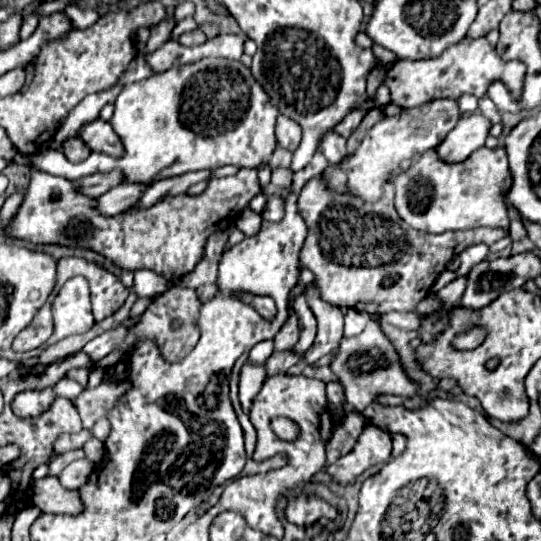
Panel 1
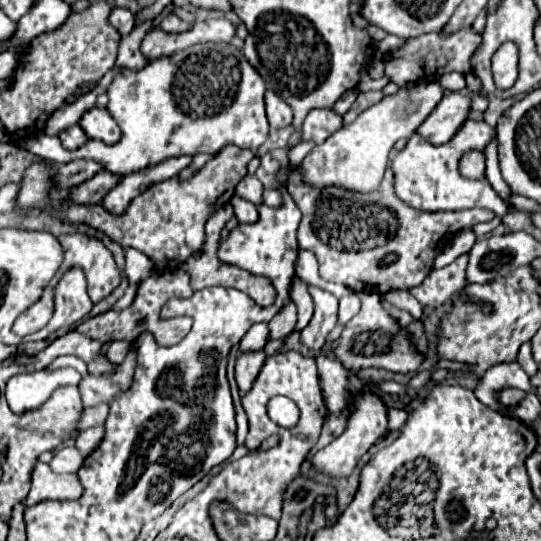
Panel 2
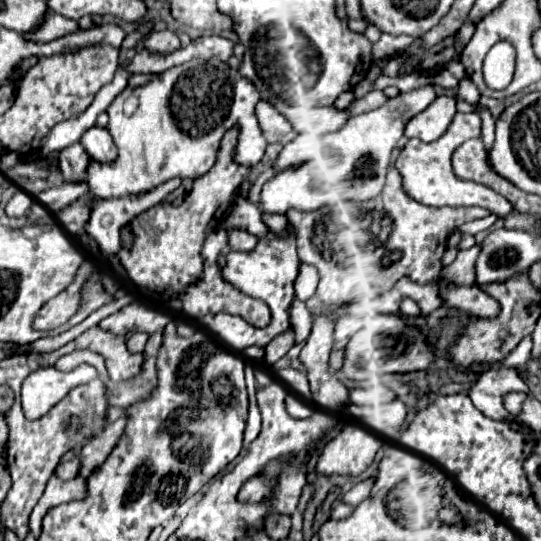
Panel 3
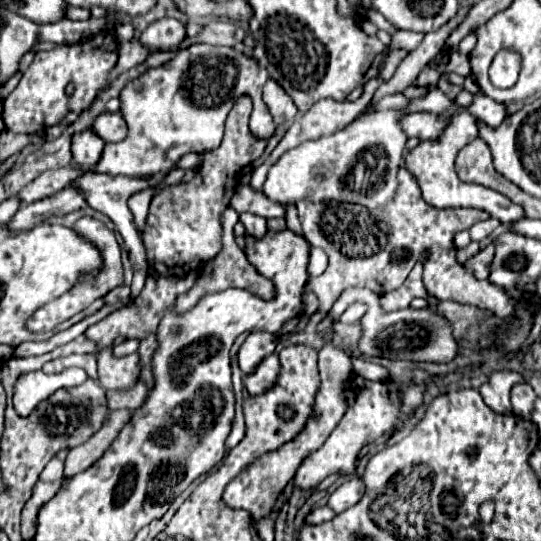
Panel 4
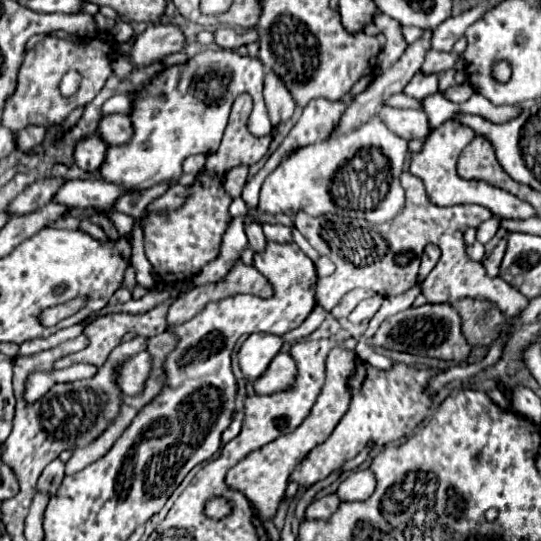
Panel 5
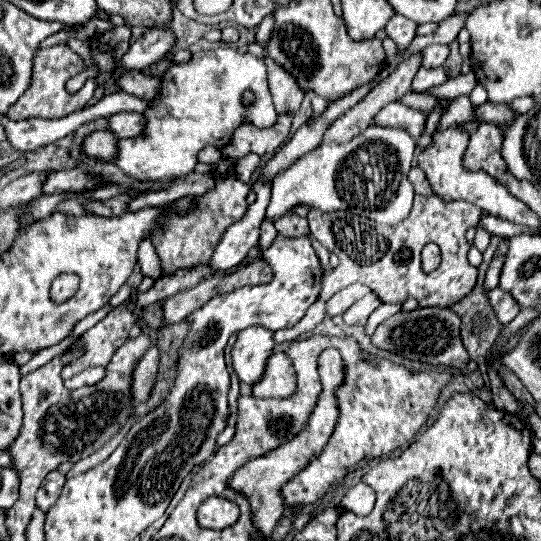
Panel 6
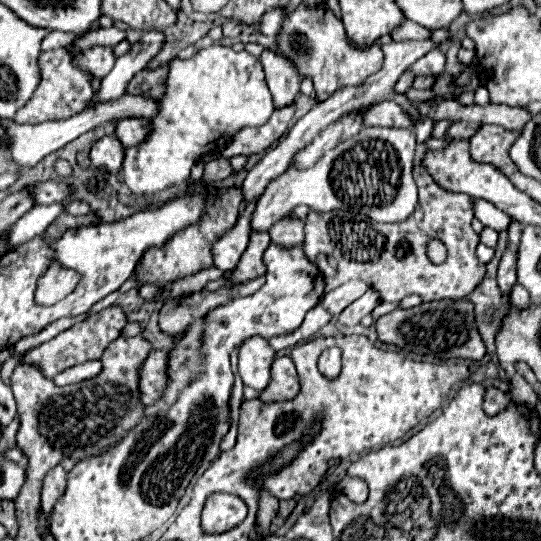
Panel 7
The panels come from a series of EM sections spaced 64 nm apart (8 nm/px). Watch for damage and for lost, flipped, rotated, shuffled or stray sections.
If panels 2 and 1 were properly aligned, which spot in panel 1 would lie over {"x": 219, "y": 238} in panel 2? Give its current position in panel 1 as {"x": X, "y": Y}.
{"x": 227, "y": 255}

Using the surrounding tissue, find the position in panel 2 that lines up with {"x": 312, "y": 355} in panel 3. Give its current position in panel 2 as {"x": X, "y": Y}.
{"x": 319, "y": 334}

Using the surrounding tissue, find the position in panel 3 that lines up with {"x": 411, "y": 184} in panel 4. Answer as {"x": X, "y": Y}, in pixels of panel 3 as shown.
{"x": 408, "y": 182}

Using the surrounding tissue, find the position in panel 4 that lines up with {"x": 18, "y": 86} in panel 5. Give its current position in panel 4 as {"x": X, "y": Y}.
{"x": 20, "y": 94}

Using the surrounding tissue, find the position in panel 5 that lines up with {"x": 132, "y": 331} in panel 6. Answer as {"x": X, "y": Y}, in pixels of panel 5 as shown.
{"x": 129, "y": 332}

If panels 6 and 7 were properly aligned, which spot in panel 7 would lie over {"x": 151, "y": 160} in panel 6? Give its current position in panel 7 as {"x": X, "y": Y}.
{"x": 147, "y": 167}

